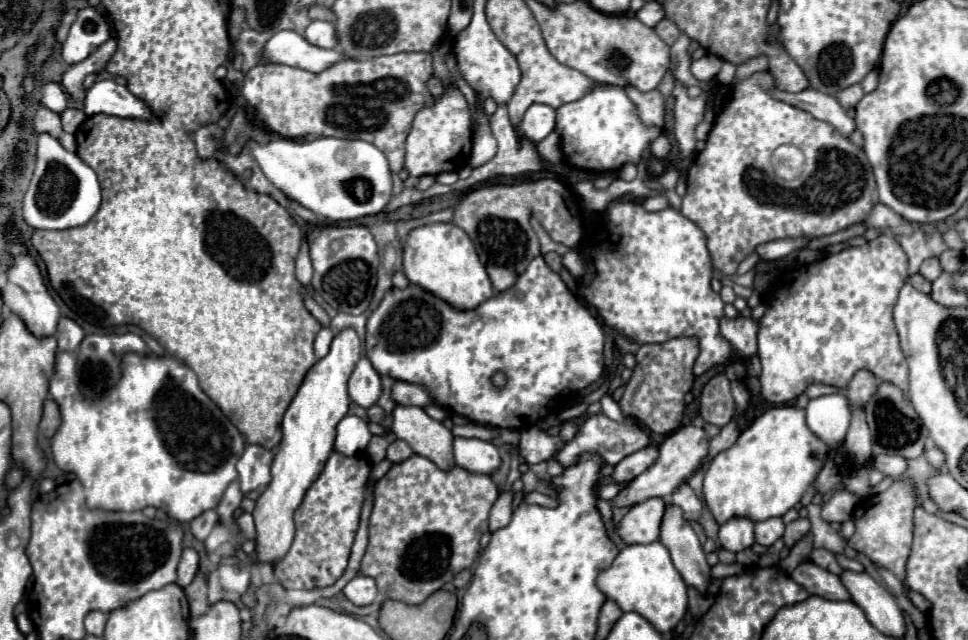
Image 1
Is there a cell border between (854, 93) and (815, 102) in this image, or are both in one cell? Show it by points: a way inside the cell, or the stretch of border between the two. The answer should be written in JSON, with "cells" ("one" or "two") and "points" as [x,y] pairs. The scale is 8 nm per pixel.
{"cells":"two","points":[[837,96],[839,102],[842,104],[842,107],[850,111]]}

